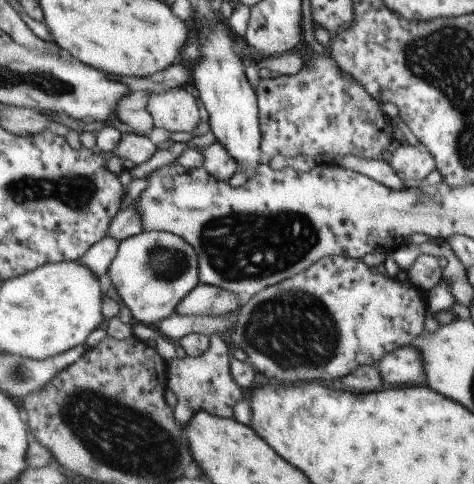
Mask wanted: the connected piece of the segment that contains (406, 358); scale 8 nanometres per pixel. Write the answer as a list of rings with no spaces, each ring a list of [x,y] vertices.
[[[412,345],[398,348],[396,352],[390,352],[375,366],[378,368],[382,380],[390,386],[424,384],[424,380],[426,380],[422,352],[418,352]]]

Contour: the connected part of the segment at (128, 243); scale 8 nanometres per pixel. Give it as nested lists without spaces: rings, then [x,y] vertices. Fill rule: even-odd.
[[[142,231],[119,241],[118,252],[109,266],[108,276],[112,286],[110,294],[124,305],[128,319],[132,323],[156,328],[159,322],[175,313],[178,303],[199,283],[198,254],[181,236],[168,231]]]

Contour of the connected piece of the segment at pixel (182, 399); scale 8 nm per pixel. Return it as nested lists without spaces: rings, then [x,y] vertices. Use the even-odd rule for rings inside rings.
[[[220,334],[210,336],[210,348],[200,356],[186,357],[185,361],[172,358],[167,362],[168,380],[167,388],[170,389],[176,398],[178,398],[178,406],[176,406],[176,420],[178,424],[186,426],[192,416],[198,410],[206,410],[210,414],[216,414],[220,418],[232,418],[234,416],[234,404],[238,400],[242,400],[241,388],[234,382],[232,374],[230,374],[230,360],[232,356],[228,354],[228,346],[222,340]]]

